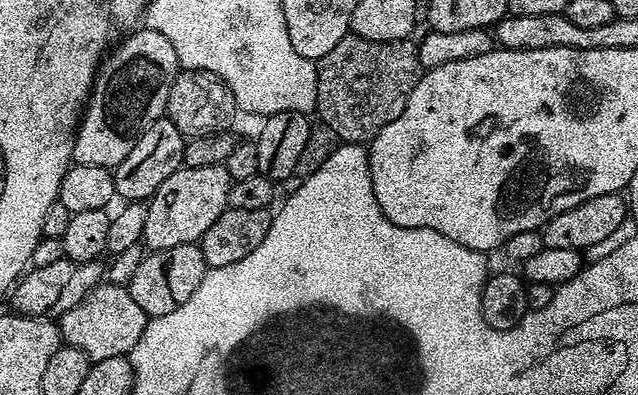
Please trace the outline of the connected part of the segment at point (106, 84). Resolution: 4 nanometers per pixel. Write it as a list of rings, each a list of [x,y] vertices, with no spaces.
[[[145,26],[131,31],[98,66],[90,99],[82,114],[82,122],[74,134],[73,163],[84,166],[104,166],[113,170],[120,162],[124,162],[124,158],[132,154],[132,146],[136,146],[140,134],[144,134],[144,130],[148,130],[152,122],[165,117],[168,94],[179,71],[176,50],[172,50],[172,42],[168,42],[164,34]]]

